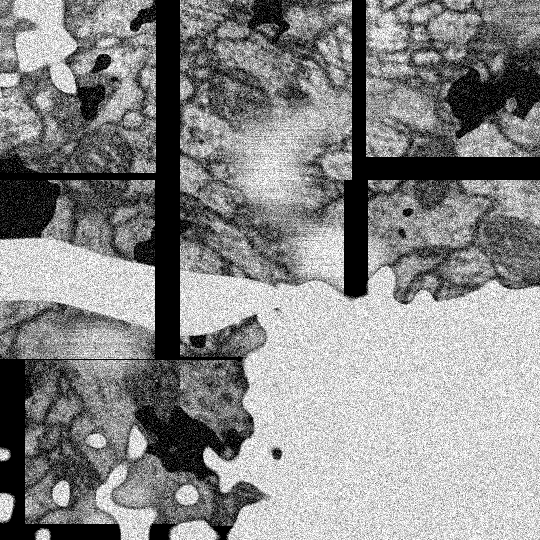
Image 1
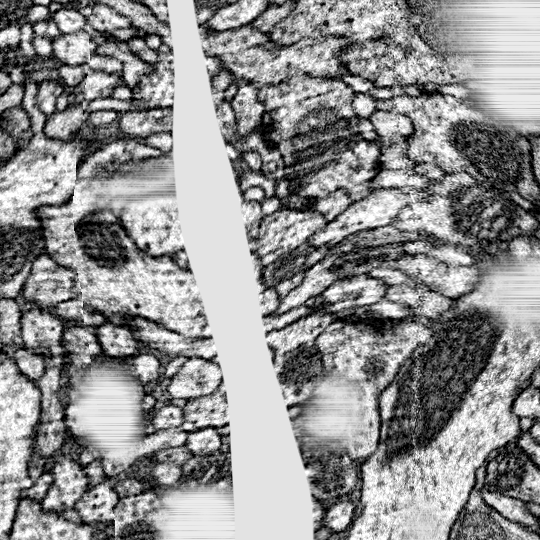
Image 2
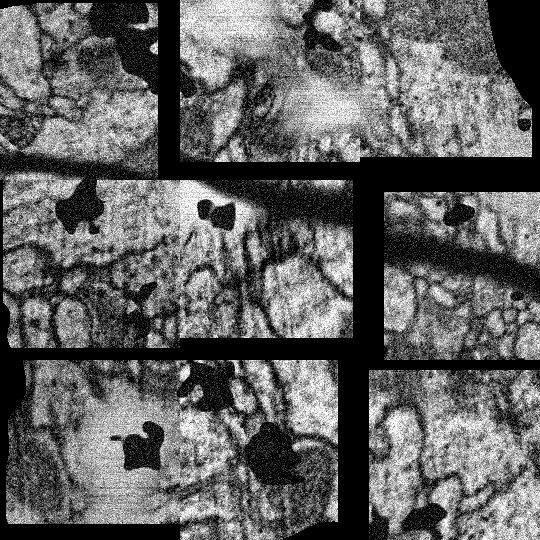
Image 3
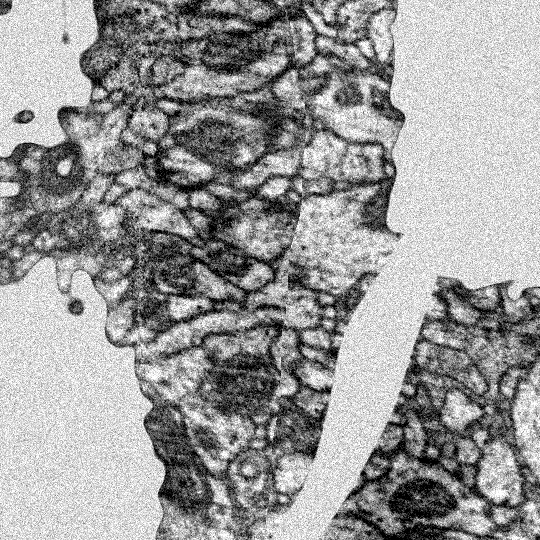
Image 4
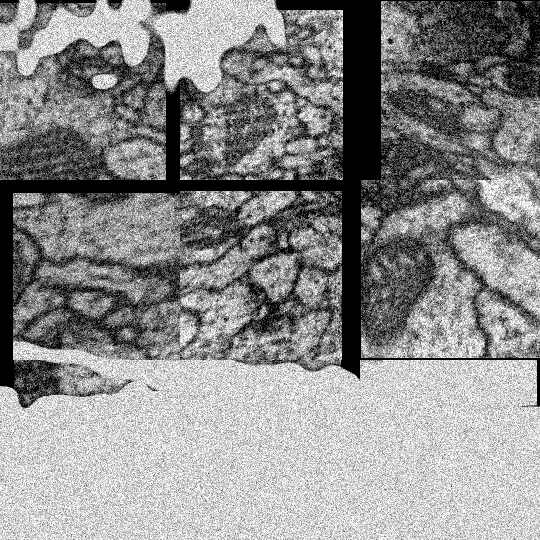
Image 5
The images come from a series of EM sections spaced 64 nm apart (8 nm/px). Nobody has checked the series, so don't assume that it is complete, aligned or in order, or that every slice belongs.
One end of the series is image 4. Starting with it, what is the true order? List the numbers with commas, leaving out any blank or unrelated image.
4, 2, 1, 3, 5

